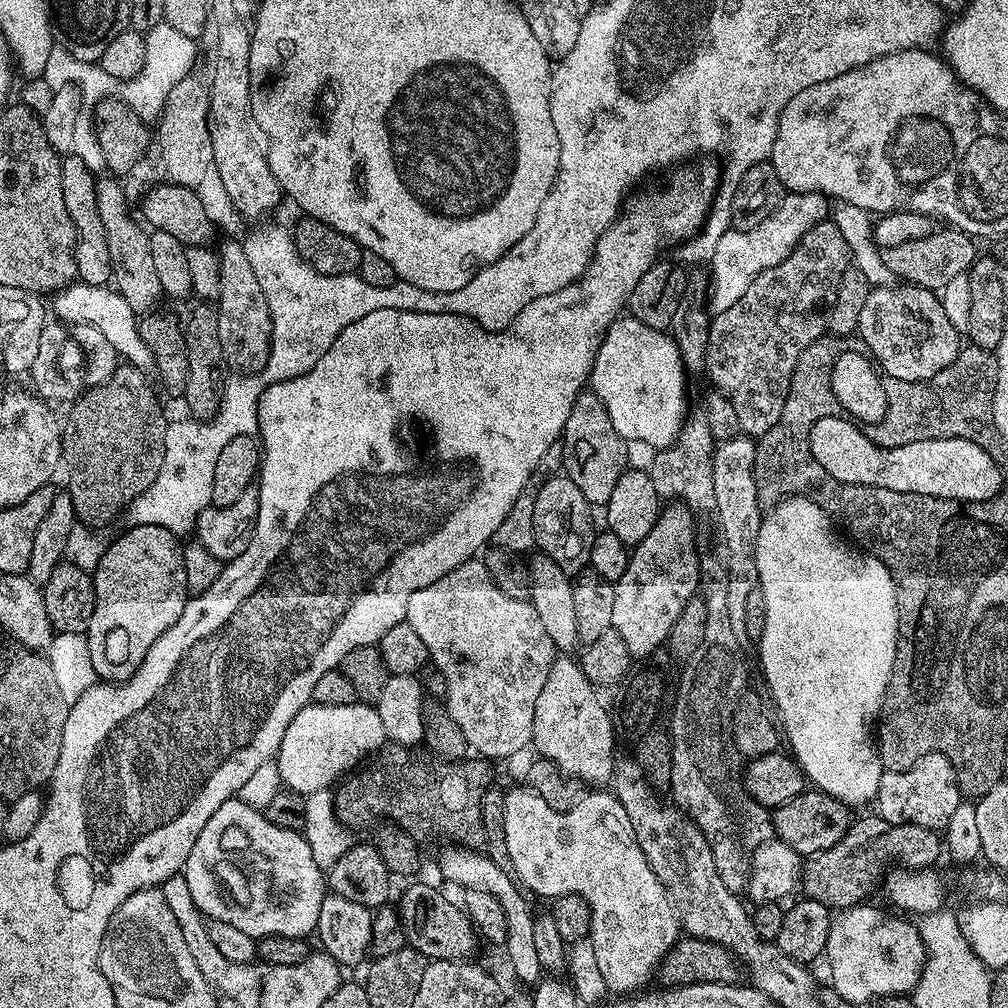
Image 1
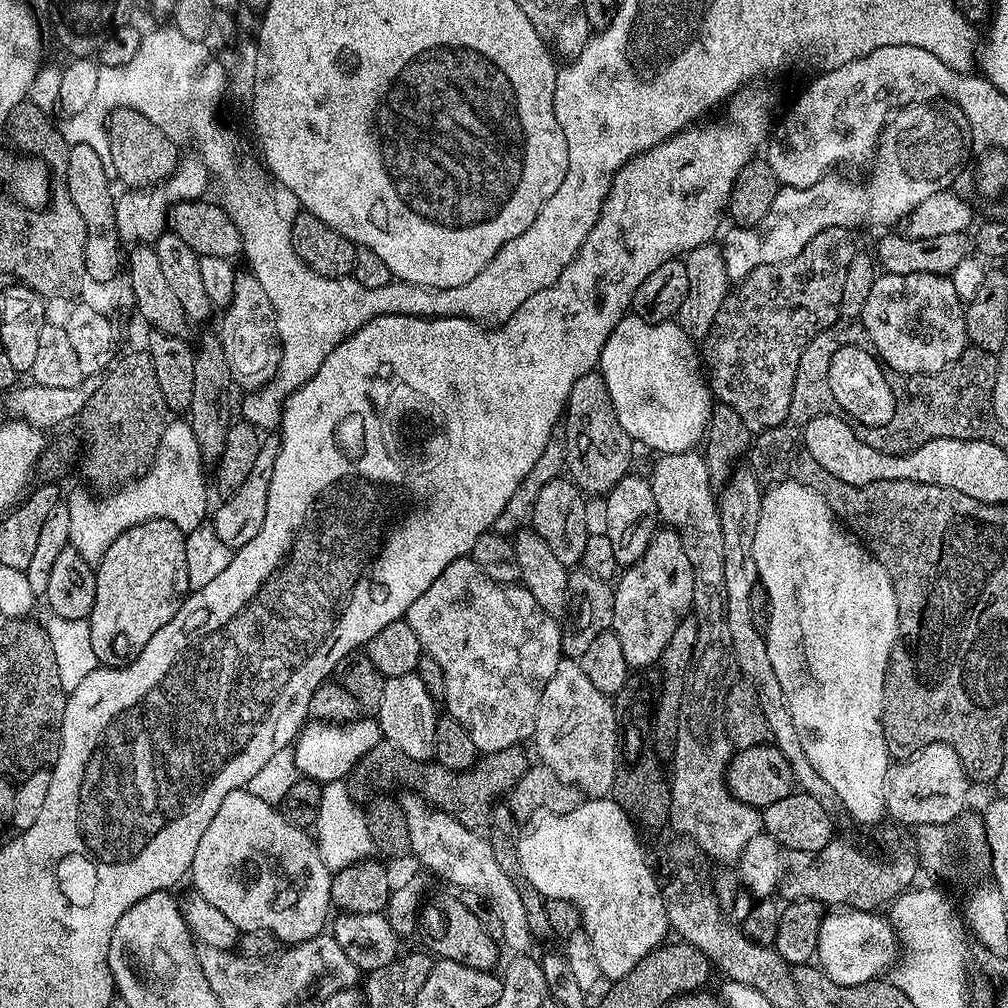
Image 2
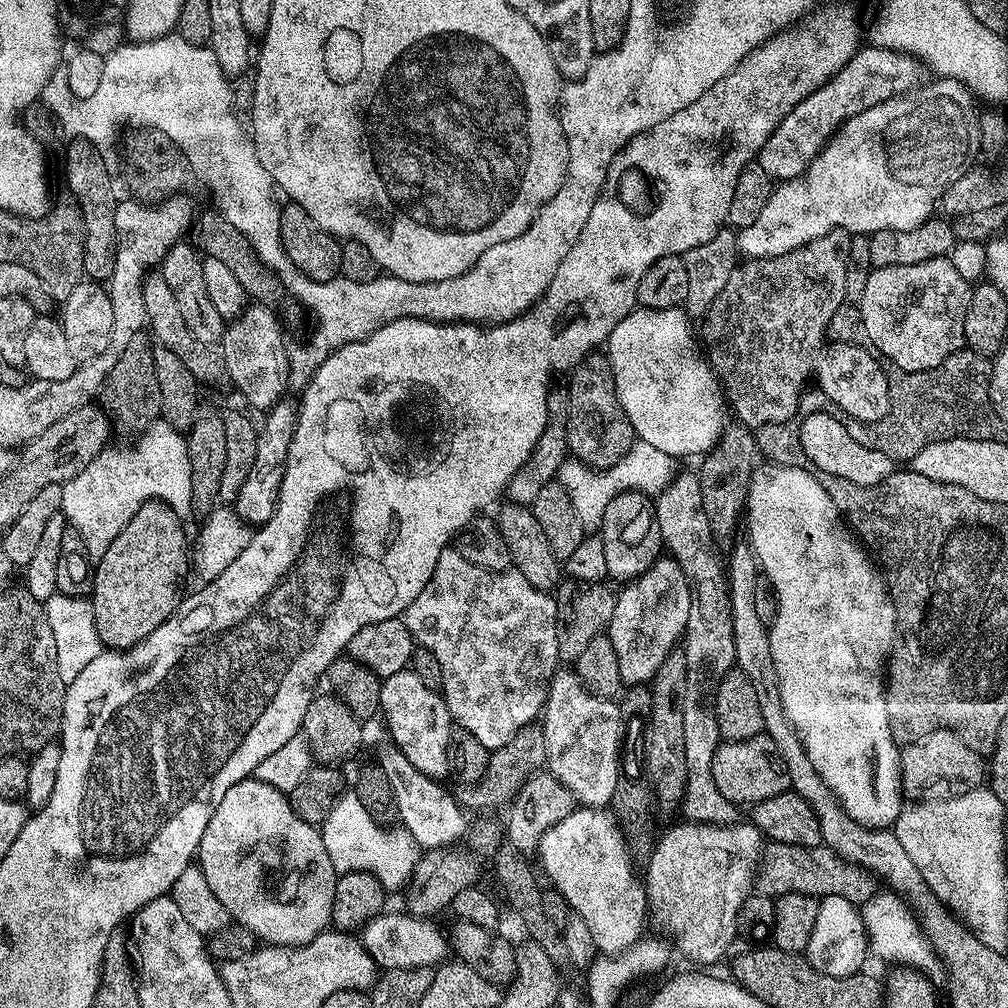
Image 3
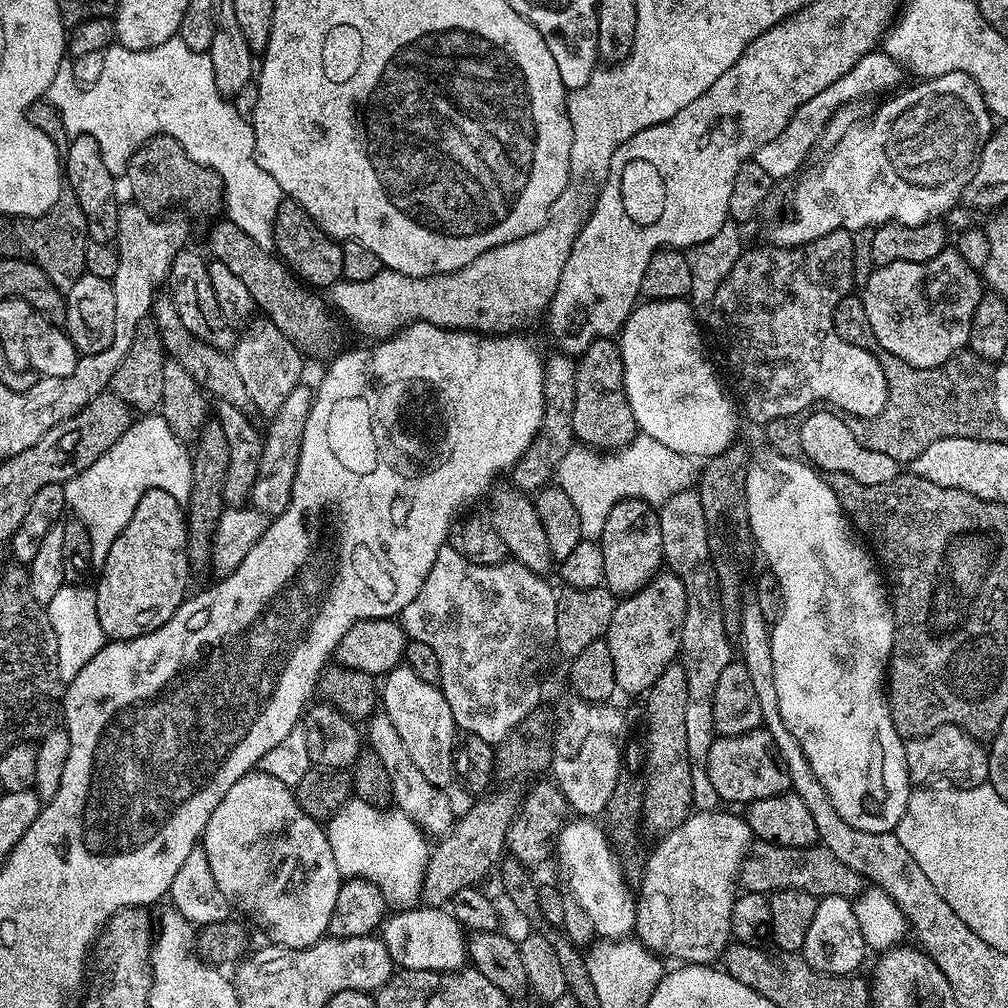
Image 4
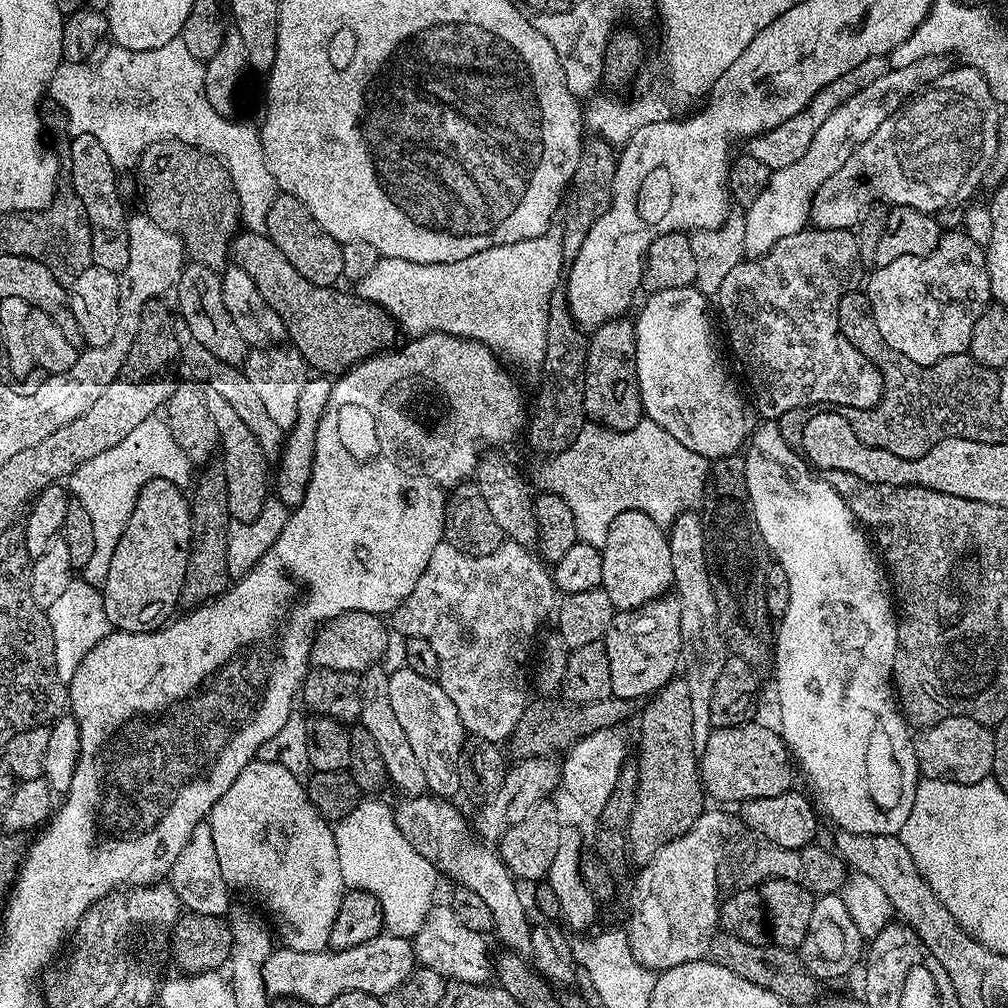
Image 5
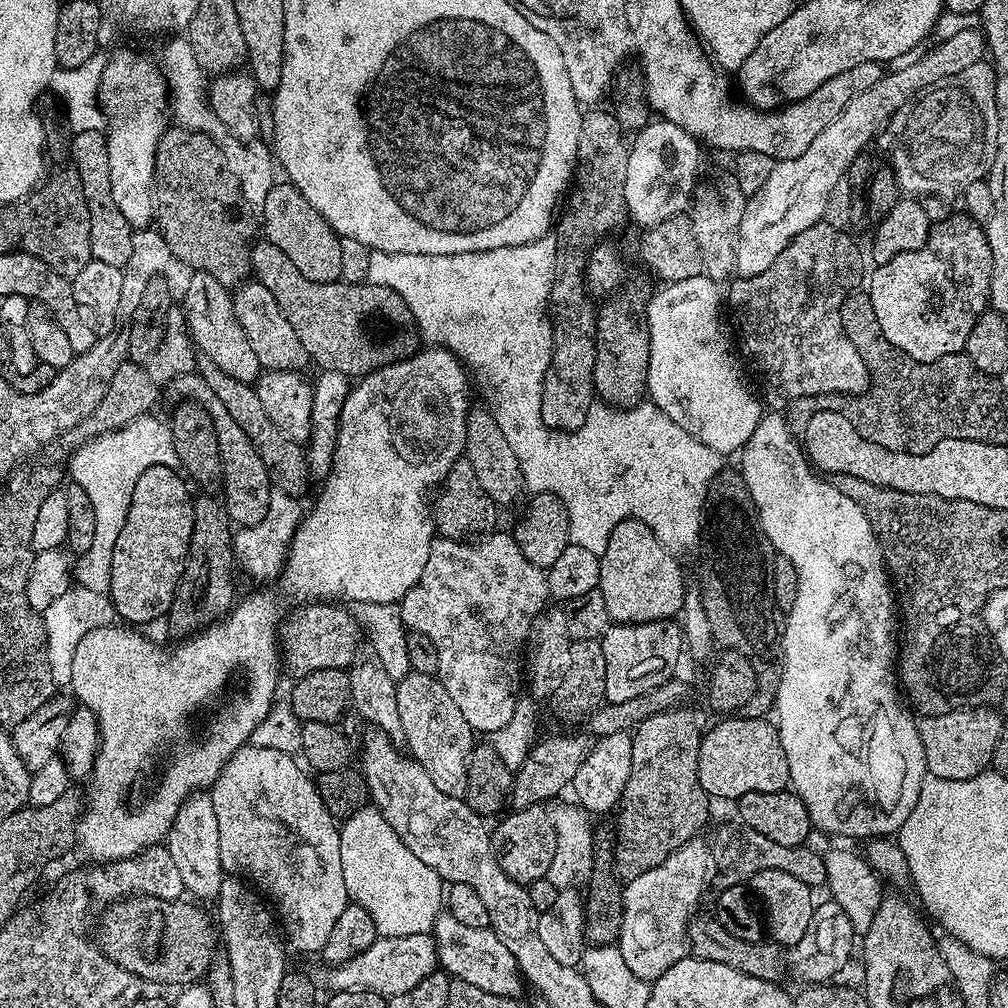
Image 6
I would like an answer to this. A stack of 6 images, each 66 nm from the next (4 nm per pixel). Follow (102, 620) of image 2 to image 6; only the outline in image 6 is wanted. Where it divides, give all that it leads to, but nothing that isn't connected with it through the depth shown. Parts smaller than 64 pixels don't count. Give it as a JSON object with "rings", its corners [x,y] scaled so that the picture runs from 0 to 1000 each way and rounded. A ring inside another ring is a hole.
{"rings":[[[166,460],[149,462],[149,466],[133,478],[125,518],[117,530],[117,538],[113,538],[106,586],[114,610],[128,620],[147,619],[158,611],[159,614],[166,612],[170,605],[192,522],[192,492],[187,489],[187,484],[188,477],[174,463]]]}

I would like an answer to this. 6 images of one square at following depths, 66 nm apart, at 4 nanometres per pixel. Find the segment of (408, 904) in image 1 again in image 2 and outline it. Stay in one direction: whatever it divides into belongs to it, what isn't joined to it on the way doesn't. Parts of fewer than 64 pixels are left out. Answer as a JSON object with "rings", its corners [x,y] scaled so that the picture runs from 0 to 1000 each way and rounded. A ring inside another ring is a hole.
{"rings":[[[455,888],[433,889],[429,897],[422,896],[415,906],[415,926],[421,932],[420,939],[430,949],[445,952],[446,954],[458,954],[458,958],[466,958],[470,962],[479,964],[489,963],[496,952],[497,938],[493,930],[481,923],[474,911],[462,903]]]}

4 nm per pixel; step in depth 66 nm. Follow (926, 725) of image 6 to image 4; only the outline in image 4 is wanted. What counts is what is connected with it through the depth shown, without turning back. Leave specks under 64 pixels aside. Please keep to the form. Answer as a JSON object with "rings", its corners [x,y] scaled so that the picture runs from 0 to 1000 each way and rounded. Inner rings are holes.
{"rings":[[[939,718],[920,726],[918,730],[902,733],[897,739],[901,772],[906,779],[917,780],[922,776],[939,776],[944,780],[965,782],[980,772],[980,743],[961,726]]]}

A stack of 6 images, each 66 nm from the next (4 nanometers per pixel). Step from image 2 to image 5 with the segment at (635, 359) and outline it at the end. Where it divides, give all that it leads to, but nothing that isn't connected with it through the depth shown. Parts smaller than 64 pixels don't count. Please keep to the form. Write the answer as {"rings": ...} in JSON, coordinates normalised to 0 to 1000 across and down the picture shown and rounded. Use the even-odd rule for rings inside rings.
{"rings":[[[688,284],[649,290],[642,296],[644,298],[640,300],[635,314],[629,317],[631,378],[639,413],[657,423],[657,427],[669,431],[677,442],[688,446],[688,450],[696,450],[704,458],[731,451],[743,439],[748,428],[748,409],[739,390],[730,386],[729,379],[722,374],[714,358],[714,349],[706,334],[706,321],[702,318],[703,295]]]}

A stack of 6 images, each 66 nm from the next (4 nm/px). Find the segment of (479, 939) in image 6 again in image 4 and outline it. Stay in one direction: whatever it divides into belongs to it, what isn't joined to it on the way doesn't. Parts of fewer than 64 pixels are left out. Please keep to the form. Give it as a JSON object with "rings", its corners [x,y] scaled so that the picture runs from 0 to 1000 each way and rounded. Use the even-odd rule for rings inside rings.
{"rings":[[[410,899],[386,908],[379,918],[379,932],[387,950],[398,961],[427,962],[443,966],[455,964],[464,952],[461,922],[440,901]]]}

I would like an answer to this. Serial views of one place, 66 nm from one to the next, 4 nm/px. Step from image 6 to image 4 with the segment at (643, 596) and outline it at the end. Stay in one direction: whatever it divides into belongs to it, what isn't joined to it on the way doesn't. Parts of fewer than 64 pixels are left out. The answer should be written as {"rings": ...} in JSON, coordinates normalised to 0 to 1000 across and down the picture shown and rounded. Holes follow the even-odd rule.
{"rings":[[[614,496],[601,514],[601,522],[593,533],[597,546],[599,579],[609,589],[632,587],[656,566],[659,547],[652,505],[639,496]]]}

